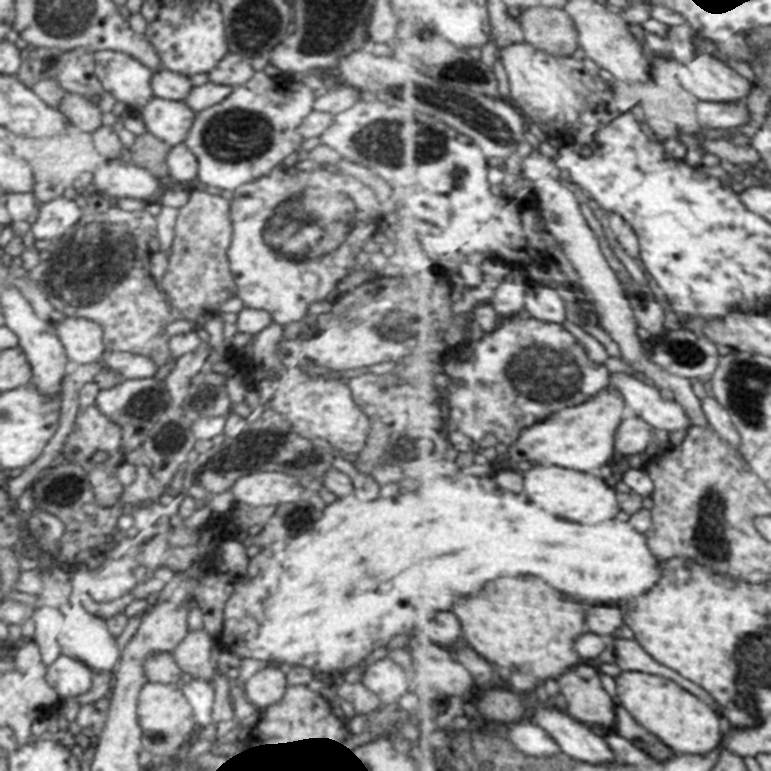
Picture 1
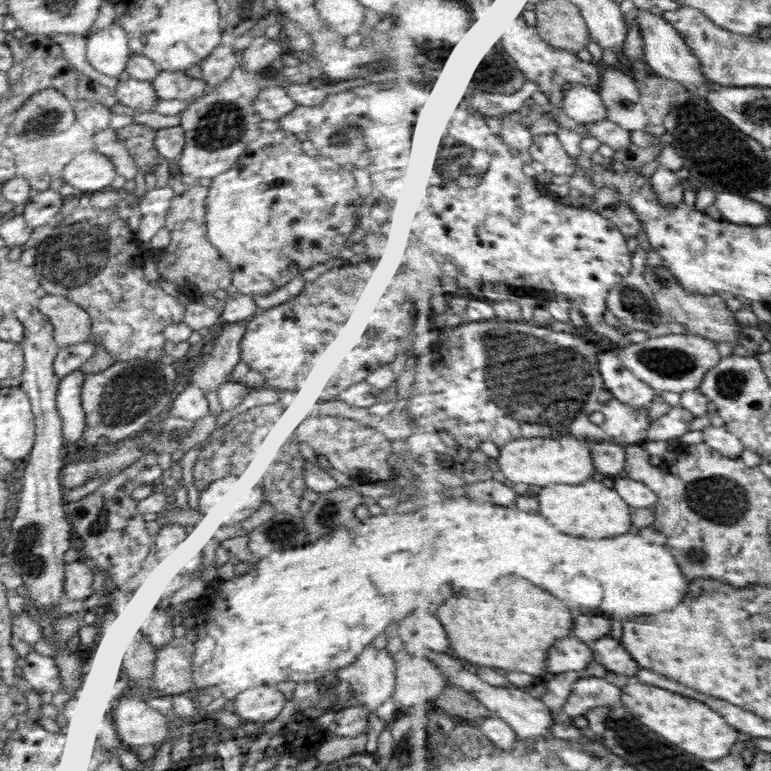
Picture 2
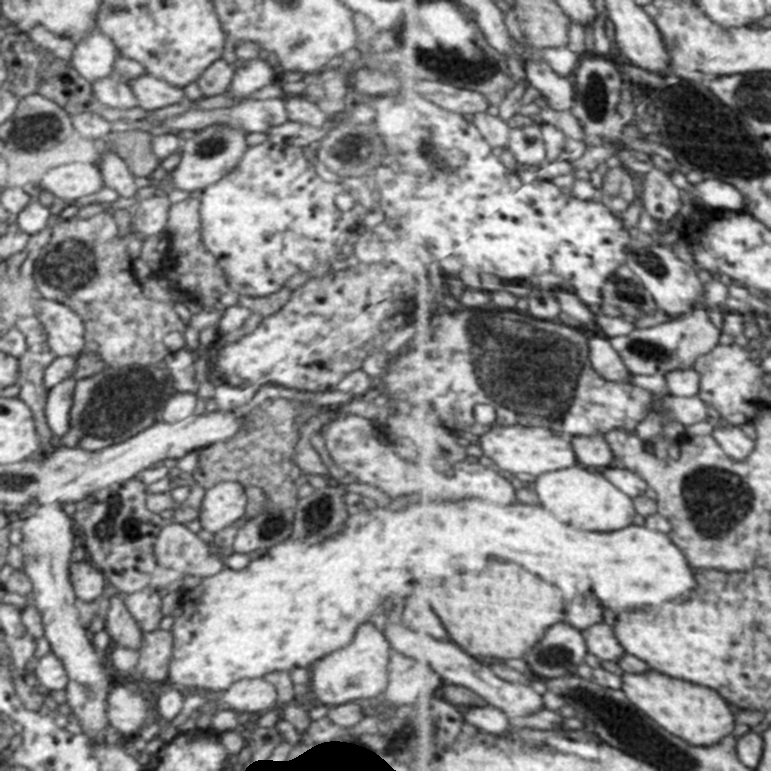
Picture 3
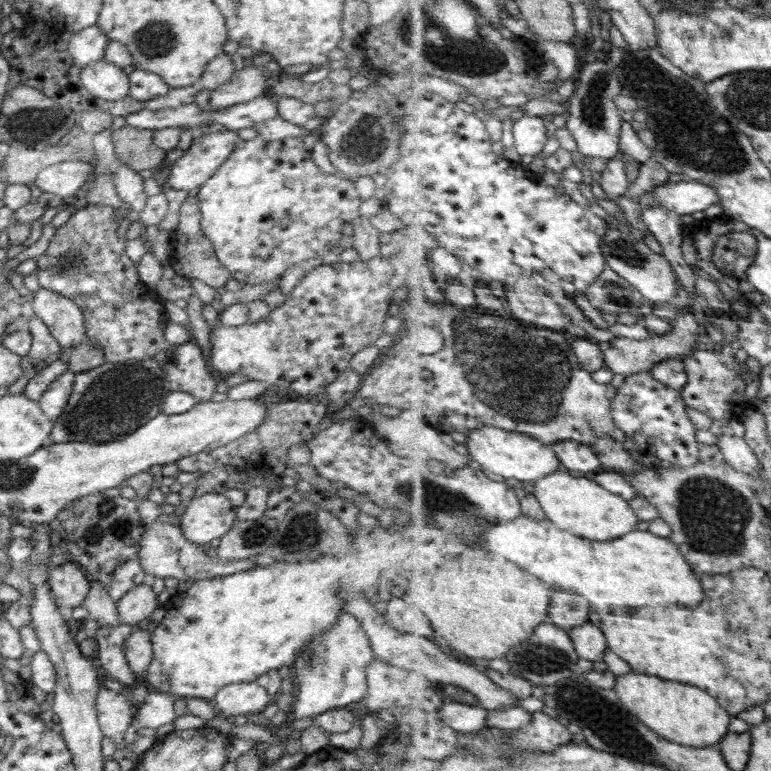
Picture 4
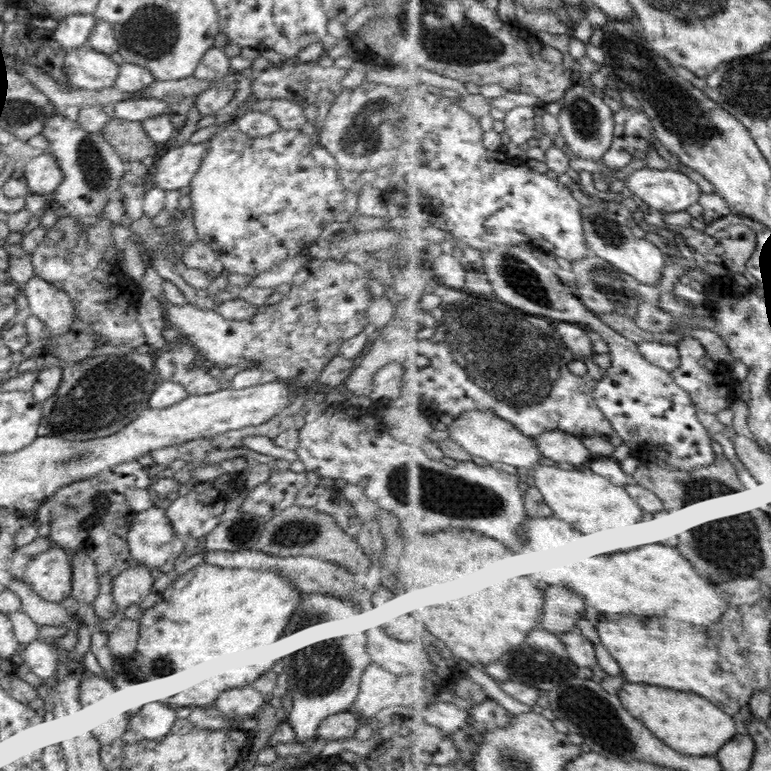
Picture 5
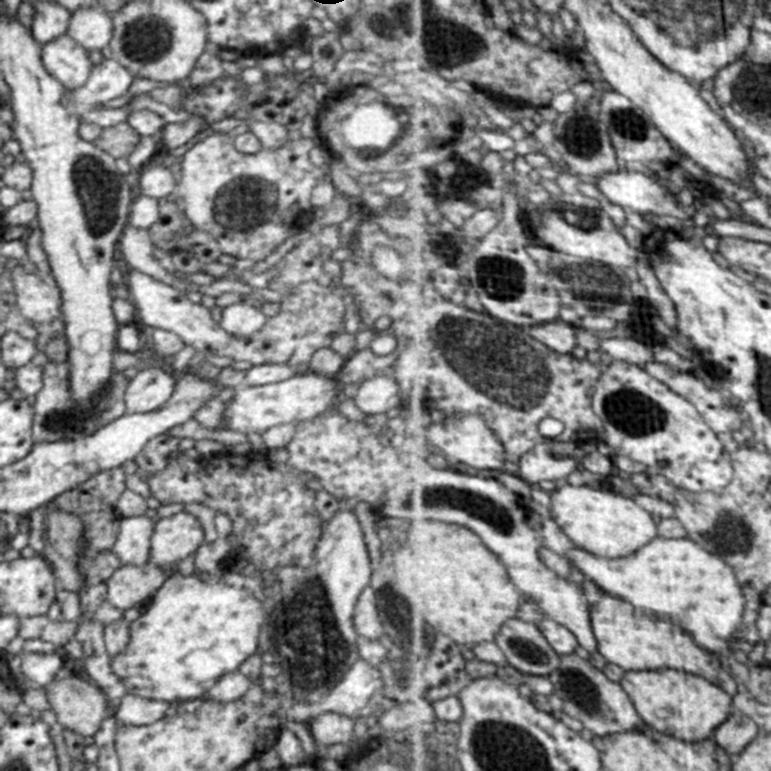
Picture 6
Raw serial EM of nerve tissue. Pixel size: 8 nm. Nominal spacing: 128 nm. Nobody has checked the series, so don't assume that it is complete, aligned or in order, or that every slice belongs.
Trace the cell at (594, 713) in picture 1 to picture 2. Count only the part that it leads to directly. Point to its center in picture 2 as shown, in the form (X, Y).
(594, 692)

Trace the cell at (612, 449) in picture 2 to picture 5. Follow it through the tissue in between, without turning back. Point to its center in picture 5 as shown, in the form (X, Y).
(560, 446)

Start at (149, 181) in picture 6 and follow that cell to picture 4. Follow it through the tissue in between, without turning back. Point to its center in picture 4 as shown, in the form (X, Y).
(211, 152)

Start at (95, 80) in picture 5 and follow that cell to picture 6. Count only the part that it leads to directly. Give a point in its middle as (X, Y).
(64, 58)

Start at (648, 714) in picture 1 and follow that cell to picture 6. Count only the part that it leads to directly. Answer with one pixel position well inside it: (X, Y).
(685, 705)

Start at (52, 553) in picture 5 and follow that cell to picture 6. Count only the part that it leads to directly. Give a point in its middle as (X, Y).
(24, 587)

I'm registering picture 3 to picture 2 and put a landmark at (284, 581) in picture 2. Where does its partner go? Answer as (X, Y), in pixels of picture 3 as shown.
(282, 572)

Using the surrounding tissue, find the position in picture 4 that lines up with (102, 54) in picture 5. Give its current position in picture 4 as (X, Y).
(104, 61)

